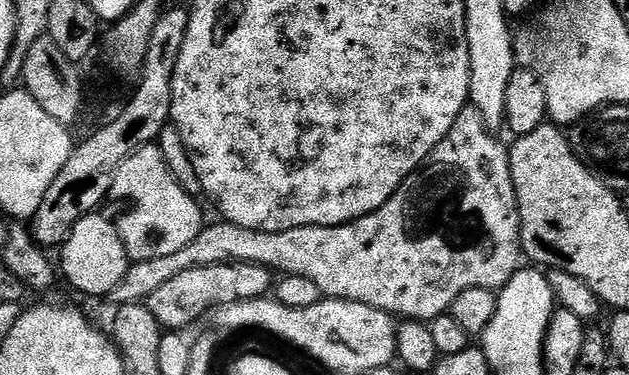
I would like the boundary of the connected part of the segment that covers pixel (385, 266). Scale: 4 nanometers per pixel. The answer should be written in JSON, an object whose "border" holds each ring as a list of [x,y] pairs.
{"border":[[[466,106],[462,109],[462,113],[458,113],[458,121],[450,129],[448,136],[430,152],[427,159],[417,167],[414,173],[410,173],[406,177],[406,181],[402,181],[402,185],[393,193],[390,201],[386,201],[386,205],[382,205],[374,213],[349,223],[343,223],[337,227],[299,227],[298,229],[286,229],[278,233],[266,233],[258,229],[242,229],[238,225],[223,221],[209,222],[198,233],[198,237],[194,237],[194,241],[190,241],[190,245],[186,245],[186,249],[178,249],[178,253],[169,253],[166,257],[154,257],[154,261],[132,263],[126,269],[126,277],[122,277],[120,284],[113,289],[110,296],[111,302],[114,301],[113,304],[116,305],[122,303],[143,303],[148,300],[150,293],[157,291],[161,285],[166,285],[166,281],[170,281],[173,277],[178,277],[178,273],[186,273],[186,269],[198,269],[199,267],[209,267],[215,263],[235,261],[238,263],[257,263],[263,267],[272,268],[273,272],[276,273],[306,277],[310,281],[314,281],[314,285],[318,285],[321,296],[330,299],[345,299],[351,303],[370,305],[374,309],[386,311],[393,317],[403,317],[408,321],[431,321],[437,319],[437,317],[445,314],[451,308],[454,297],[458,297],[458,293],[462,293],[462,289],[474,289],[475,287],[499,289],[510,281],[510,277],[522,263],[520,214],[516,208],[516,194],[514,193],[514,181],[510,173],[508,147],[505,144],[500,144],[492,135],[495,135],[493,128],[488,127],[486,121],[482,121],[482,113],[478,113],[476,107]]]}

